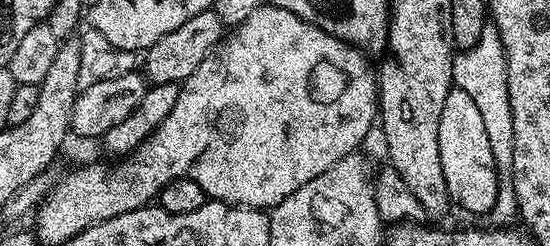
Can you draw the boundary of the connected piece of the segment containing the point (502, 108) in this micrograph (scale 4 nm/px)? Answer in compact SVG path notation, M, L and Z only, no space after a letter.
M488 24L481 32L475 46L468 50L459 50L453 64L454 89L466 92L477 104L481 112L481 121L485 123L485 133L489 136L489 148L493 148L493 160L499 171L499 191L497 200L489 212L494 225L499 228L506 227L516 221L519 209L517 208L517 196L513 192L513 176L511 165L513 164L513 112L509 108L509 84L507 83L507 65L505 64L505 48L501 44L501 36L494 24Z

